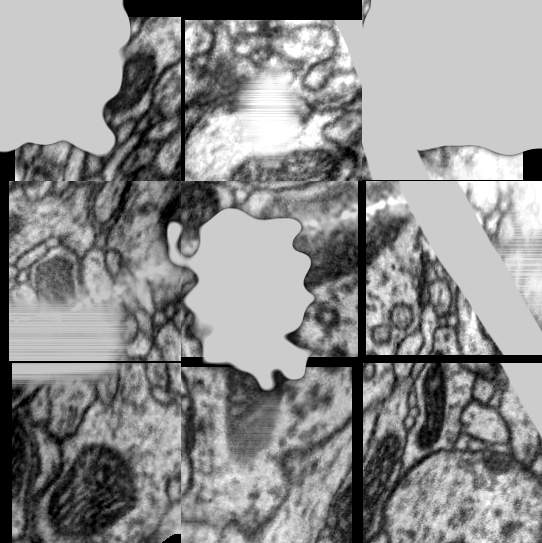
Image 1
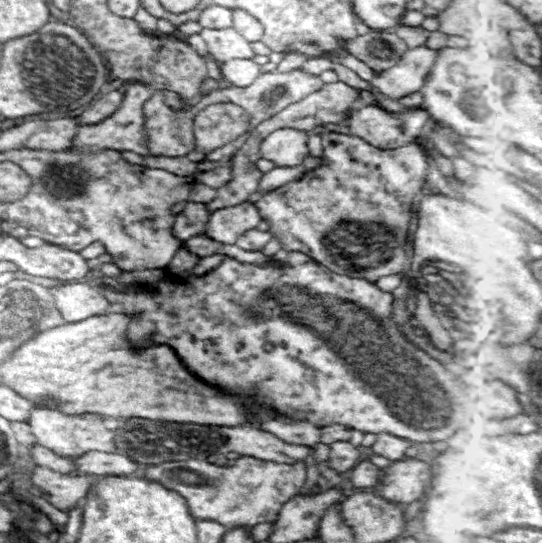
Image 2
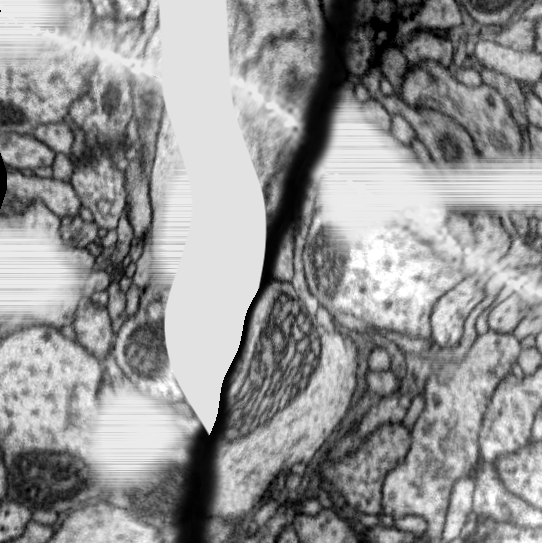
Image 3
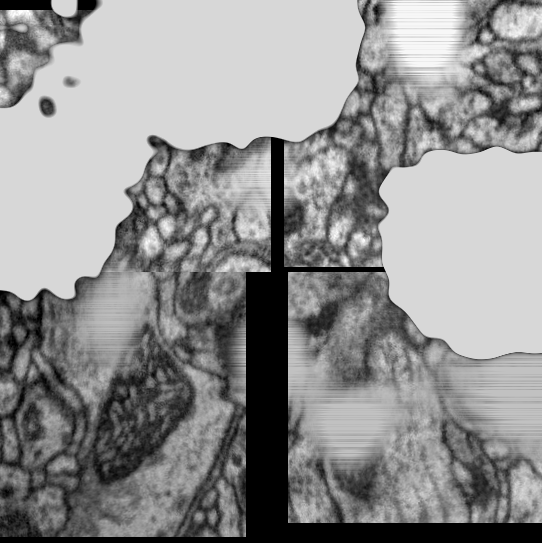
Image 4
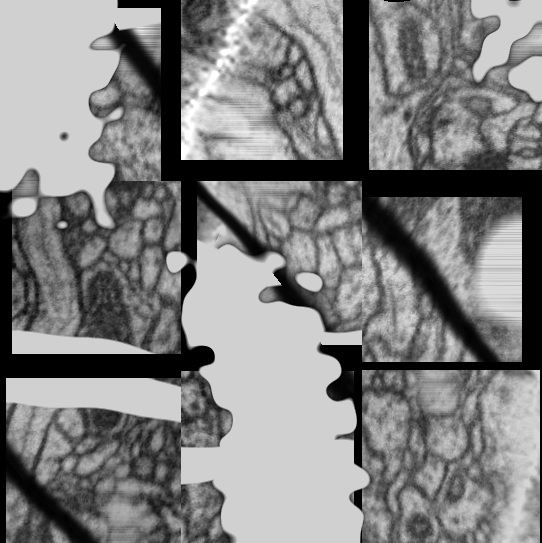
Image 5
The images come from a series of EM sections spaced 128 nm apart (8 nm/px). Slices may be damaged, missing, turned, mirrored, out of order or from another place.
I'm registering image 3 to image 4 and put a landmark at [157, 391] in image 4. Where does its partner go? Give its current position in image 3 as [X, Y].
[290, 356]

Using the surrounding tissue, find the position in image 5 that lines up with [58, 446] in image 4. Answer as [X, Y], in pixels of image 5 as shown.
[485, 505]

